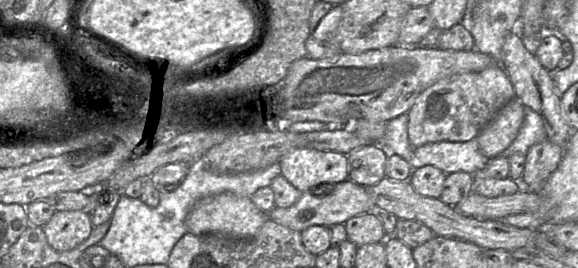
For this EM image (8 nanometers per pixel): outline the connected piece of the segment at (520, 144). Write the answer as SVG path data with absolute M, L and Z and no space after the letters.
M525 108L523 123L516 138L499 156L509 157L516 153L526 154L528 149L546 138L542 117L530 108Z

